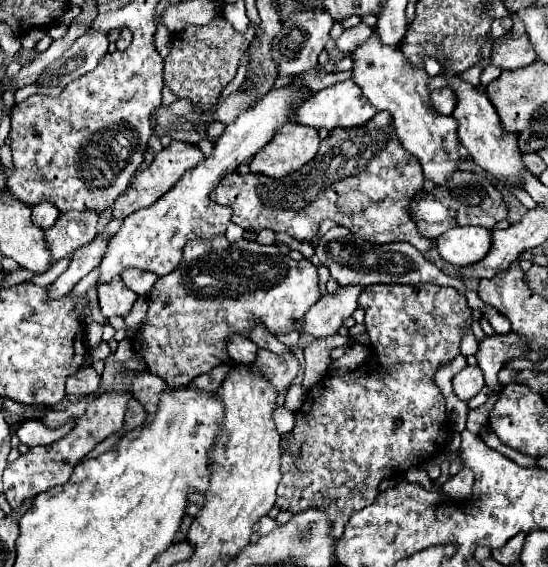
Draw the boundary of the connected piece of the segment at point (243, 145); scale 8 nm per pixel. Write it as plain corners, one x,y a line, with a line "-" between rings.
291,88
271,90
257,106
243,112
231,126
225,128
225,134
213,146
213,154
209,158
205,158
199,166
195,166
195,170
189,170
157,202
127,216
119,232
107,242
107,250
99,264
97,284
111,282
127,268
149,270
155,272
157,276
165,276
179,266
183,258
183,246
187,242
197,238
211,240
219,234
225,234
231,218
231,208
211,202
209,192
217,188
221,178
235,172
237,166
245,162
245,158
253,158
273,138
277,126
289,120
287,114
293,106
293,98
299,98
299,94
295,94
295,90

